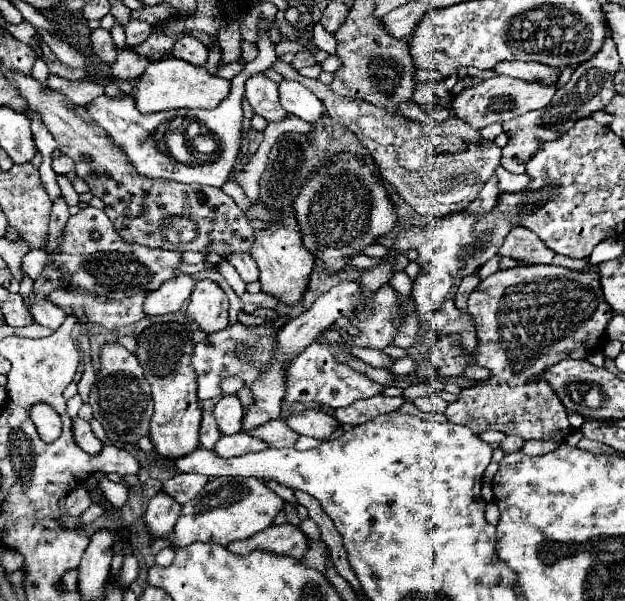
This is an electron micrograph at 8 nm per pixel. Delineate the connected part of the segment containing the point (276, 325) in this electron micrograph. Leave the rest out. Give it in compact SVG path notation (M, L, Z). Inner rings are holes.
M285 316L265 320L265 324L261 324L261 326L247 326L247 324L237 322L237 324L229 324L225 330L209 334L203 342L199 342L195 346L193 358L191 358L191 364L195 366L195 372L197 372L199 400L223 396L223 390L221 390L223 380L227 376L237 376L243 380L243 388L235 396L241 400L243 408L249 410L251 404L255 404L251 386L255 384L255 380L259 380L261 368L267 364L273 364L277 360L277 352L275 352L277 332L281 332L287 322L289 322L289 318L285 318Z

